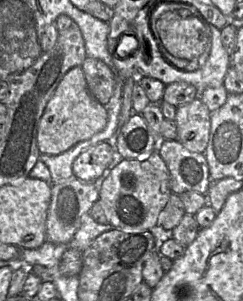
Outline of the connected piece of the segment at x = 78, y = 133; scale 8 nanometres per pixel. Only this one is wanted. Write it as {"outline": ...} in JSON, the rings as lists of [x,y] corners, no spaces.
{"outline":[[[74,67],[59,83],[40,119],[37,133],[39,152],[43,155],[60,155],[102,131],[107,122],[107,111],[89,92],[82,68]]]}

